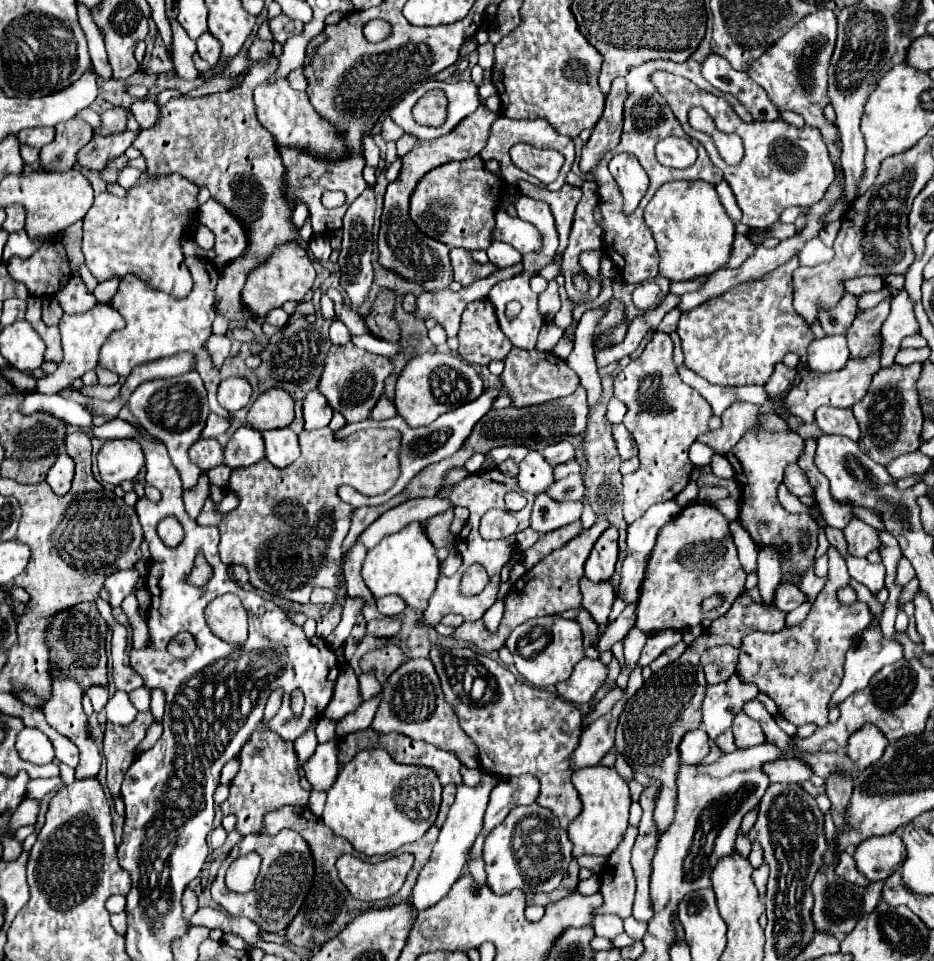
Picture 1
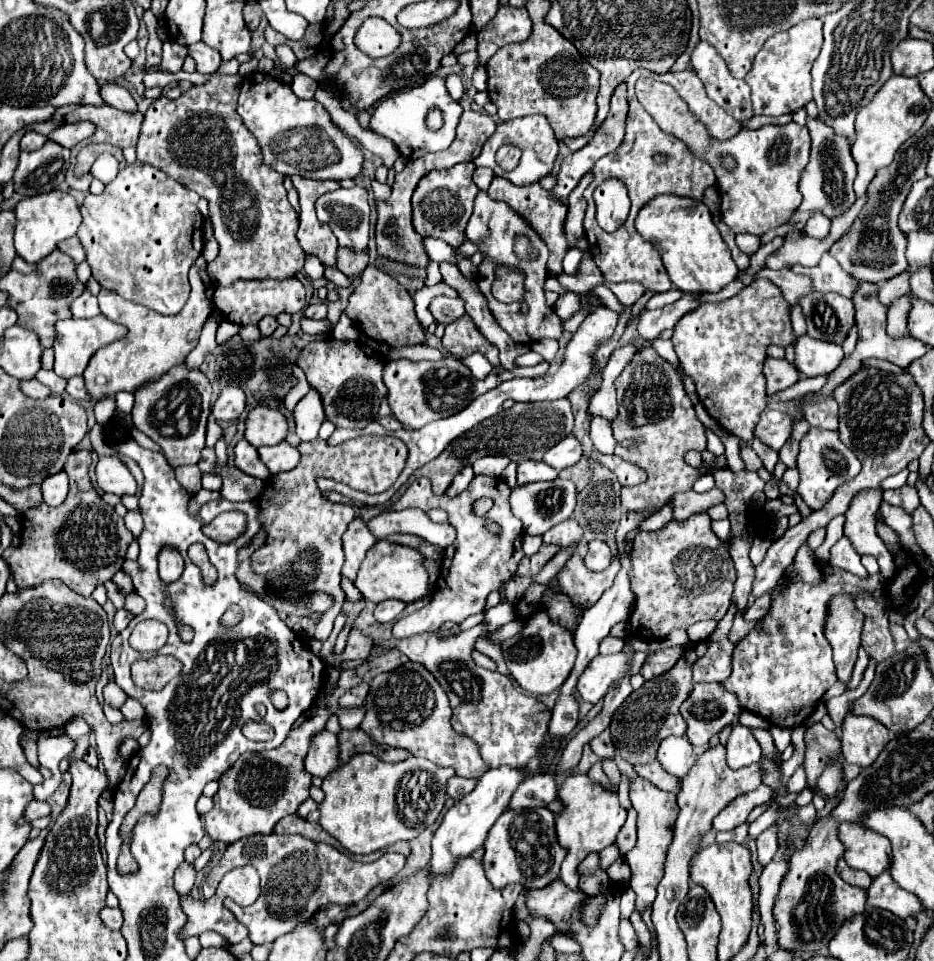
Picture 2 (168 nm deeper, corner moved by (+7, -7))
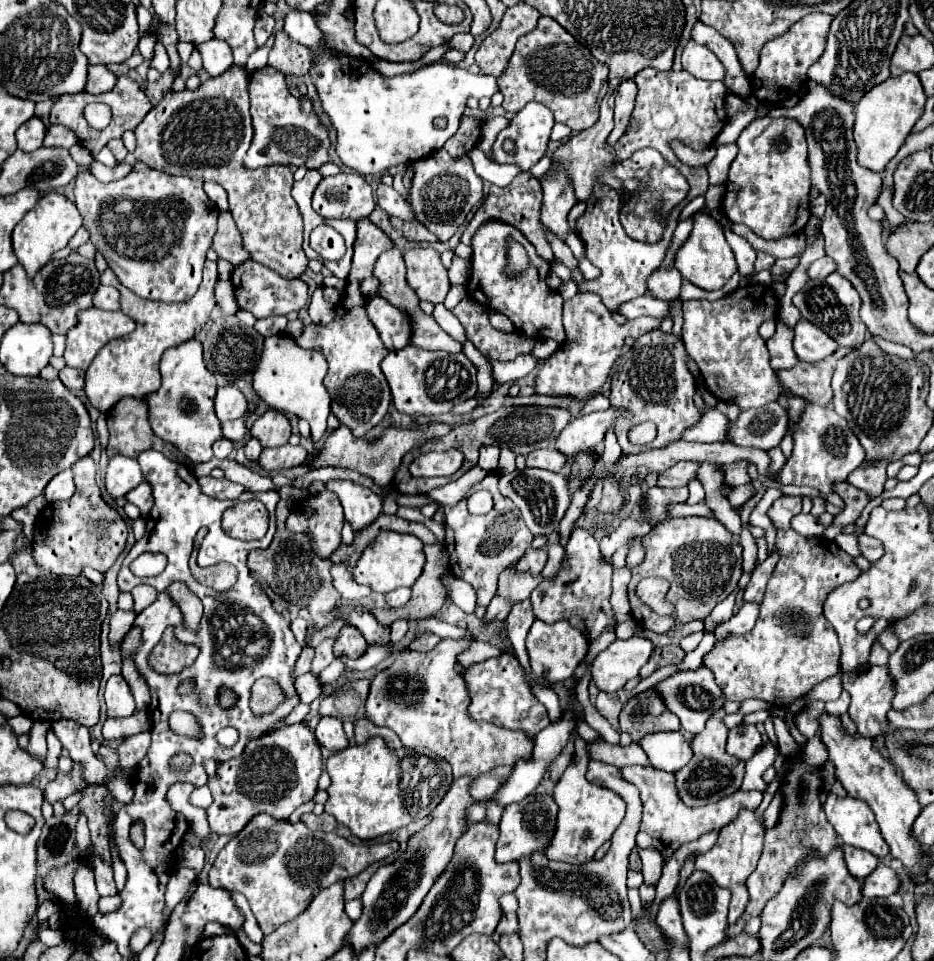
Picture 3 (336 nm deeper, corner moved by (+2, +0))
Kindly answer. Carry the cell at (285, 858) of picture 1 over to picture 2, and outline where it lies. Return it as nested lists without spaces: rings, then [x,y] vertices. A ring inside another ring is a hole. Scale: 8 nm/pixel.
[[[250,835],[228,845],[222,859],[212,867],[212,871],[204,879],[204,897],[214,895],[224,873],[246,863],[254,865],[260,873],[262,895],[250,907],[232,909],[232,913],[240,923],[248,927],[252,943],[272,943],[272,939],[292,931],[298,923],[310,919],[324,905],[352,905],[360,901],[378,883],[390,881],[404,867],[404,855],[384,853],[372,863],[360,863],[340,853],[332,845],[312,843],[302,835]]]

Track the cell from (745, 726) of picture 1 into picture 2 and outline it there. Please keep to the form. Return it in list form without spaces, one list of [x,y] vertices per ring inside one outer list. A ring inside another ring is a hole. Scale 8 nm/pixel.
[[[740,723],[734,725],[728,743],[726,743],[726,761],[730,769],[740,769],[752,763],[758,763],[762,755],[760,743],[752,735],[752,731]]]

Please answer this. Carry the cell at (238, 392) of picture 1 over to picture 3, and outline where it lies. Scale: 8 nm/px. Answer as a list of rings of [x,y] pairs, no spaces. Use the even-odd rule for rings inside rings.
[[[223,386],[217,390],[215,396],[215,412],[221,422],[225,420],[237,420],[245,414],[247,410],[247,400],[239,392],[237,386]]]

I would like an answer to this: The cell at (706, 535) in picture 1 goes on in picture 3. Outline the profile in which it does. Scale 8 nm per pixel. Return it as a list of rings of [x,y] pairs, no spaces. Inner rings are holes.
[[[669,518],[661,524],[653,526],[651,534],[641,538],[645,548],[643,564],[633,568],[633,578],[629,582],[629,602],[633,608],[633,618],[647,630],[665,634],[671,628],[691,622],[691,620],[705,620],[713,608],[725,600],[735,588],[741,578],[741,544],[733,540],[733,534],[715,518]],[[659,576],[669,580],[671,588],[667,592],[667,600],[675,606],[675,614],[661,616],[647,604],[639,600],[635,594],[637,584],[641,578]]]

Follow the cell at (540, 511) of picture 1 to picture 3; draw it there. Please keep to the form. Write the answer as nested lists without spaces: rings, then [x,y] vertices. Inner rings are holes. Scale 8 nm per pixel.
[[[577,526],[571,532],[571,538],[567,542],[567,554],[569,558],[563,560],[557,578],[543,580],[533,590],[531,594],[533,612],[543,622],[567,620],[571,626],[581,630],[589,640],[595,640],[613,622],[613,610],[609,604],[613,568],[605,564],[599,552],[599,542],[593,538],[593,534],[589,534],[581,526]]]

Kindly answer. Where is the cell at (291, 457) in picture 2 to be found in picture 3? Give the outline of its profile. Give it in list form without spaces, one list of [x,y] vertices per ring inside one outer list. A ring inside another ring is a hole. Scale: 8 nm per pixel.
[[[285,444],[277,448],[263,448],[259,456],[259,464],[269,472],[279,472],[279,470],[287,470],[303,464],[305,458],[307,458],[307,450],[303,446]]]

